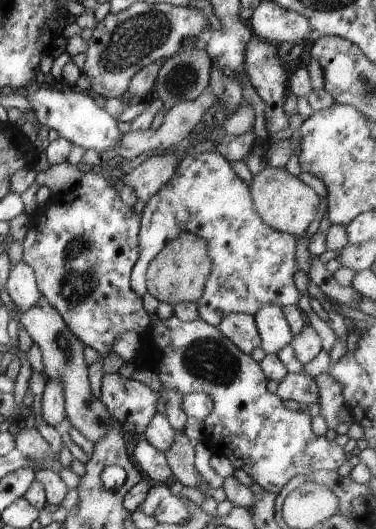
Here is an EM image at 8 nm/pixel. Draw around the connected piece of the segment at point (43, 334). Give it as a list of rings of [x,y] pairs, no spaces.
[[[43,295],[35,305],[23,312],[19,325],[25,328],[34,343],[39,346],[47,378],[61,379],[64,389],[64,410],[72,426],[91,443],[101,441],[107,435],[112,417],[101,400],[91,393],[83,343],[73,335],[63,318]]]

